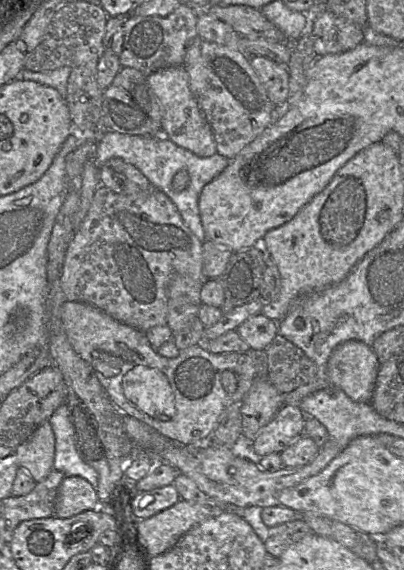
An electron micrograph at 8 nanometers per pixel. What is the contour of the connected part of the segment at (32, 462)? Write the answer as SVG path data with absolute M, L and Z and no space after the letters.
M49 420L43 422L32 435L16 448L19 466L24 468L36 483L43 481L53 470L55 456L55 436Z

